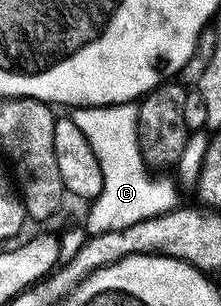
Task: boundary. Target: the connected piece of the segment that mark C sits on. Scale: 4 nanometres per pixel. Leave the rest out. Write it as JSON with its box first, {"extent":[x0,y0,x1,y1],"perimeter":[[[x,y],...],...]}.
{"extent":[70,102,177,235],"perimeter":[[[136,102],[117,106],[77,106],[70,117],[78,124],[82,136],[90,140],[90,148],[94,148],[94,156],[98,156],[98,168],[102,168],[102,192],[88,210],[86,229],[89,235],[130,228],[130,224],[138,224],[138,220],[177,209],[175,184],[164,178],[168,176],[153,176],[144,164],[138,132],[140,107]]]}

